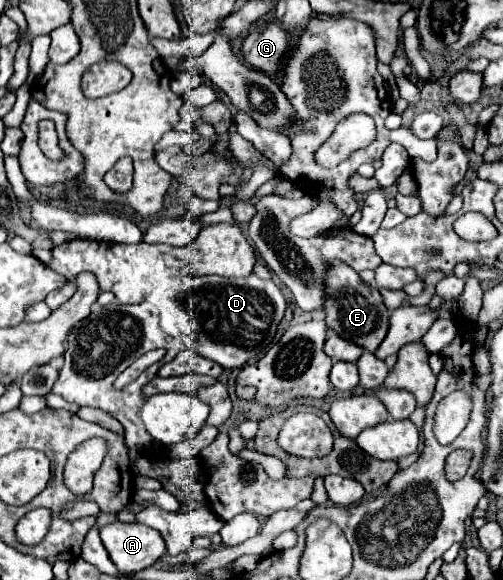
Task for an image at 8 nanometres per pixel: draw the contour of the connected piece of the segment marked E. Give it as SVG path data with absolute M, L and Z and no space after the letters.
M333 264L333 272L329 272L329 276L329 304L325 304L327 326L333 328L341 338L375 352L389 332L389 310L383 296L375 286L365 284L347 264Z

